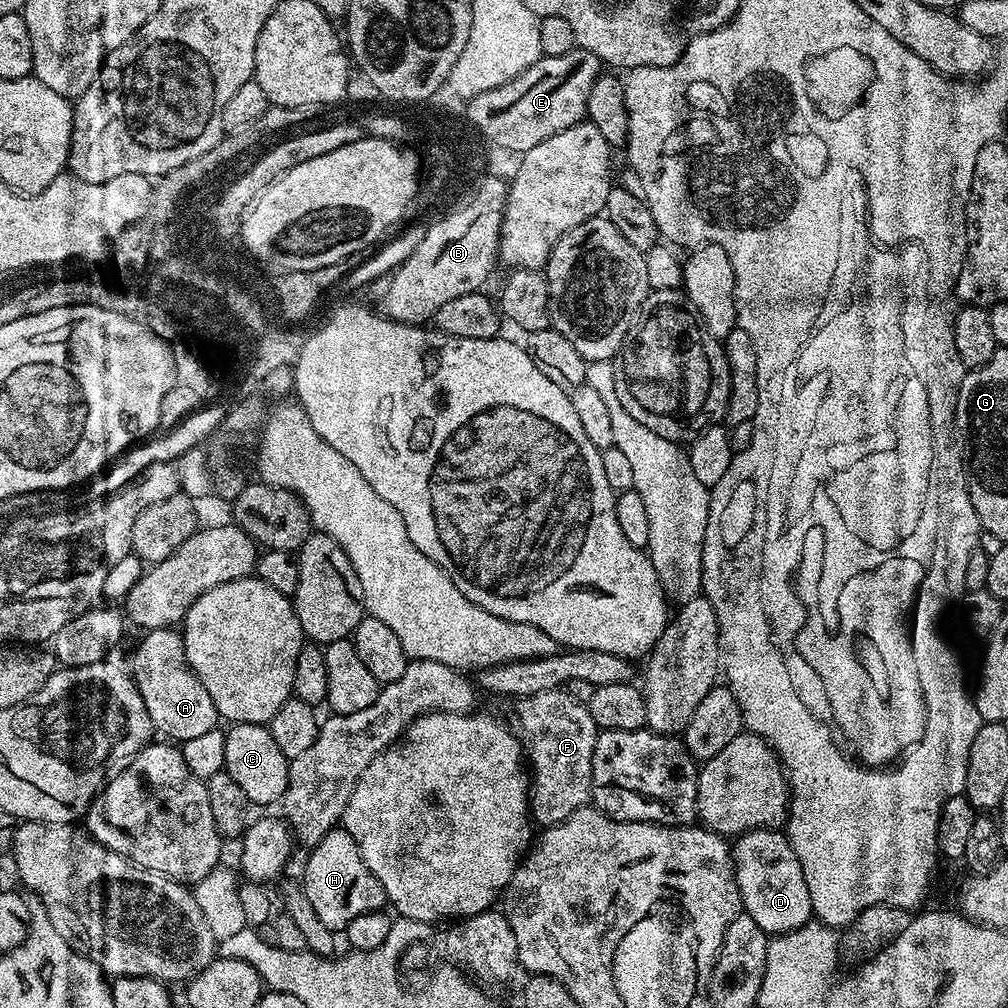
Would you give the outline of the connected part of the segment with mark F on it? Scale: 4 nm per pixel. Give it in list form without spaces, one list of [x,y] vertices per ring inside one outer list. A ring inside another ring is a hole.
[[[563,687],[523,697],[519,704],[518,735],[526,745],[530,765],[530,816],[540,826],[557,824],[592,799],[592,759],[598,729],[588,705],[574,702]]]

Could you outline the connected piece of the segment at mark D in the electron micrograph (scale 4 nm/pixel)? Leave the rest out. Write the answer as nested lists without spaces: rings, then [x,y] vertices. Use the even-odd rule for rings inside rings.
[[[759,828],[743,832],[735,837],[731,850],[743,911],[754,918],[764,932],[781,936],[784,932],[798,930],[813,919],[810,890],[806,890],[806,878],[798,854],[794,854],[783,831]]]

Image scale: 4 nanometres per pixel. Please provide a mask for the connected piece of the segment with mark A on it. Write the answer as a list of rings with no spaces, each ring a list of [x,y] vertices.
[[[170,627],[149,628],[141,636],[144,637],[132,656],[130,675],[138,686],[138,694],[142,694],[142,702],[146,702],[146,714],[150,714],[153,729],[169,741],[183,742],[217,728],[221,717],[186,658],[183,635]]]

